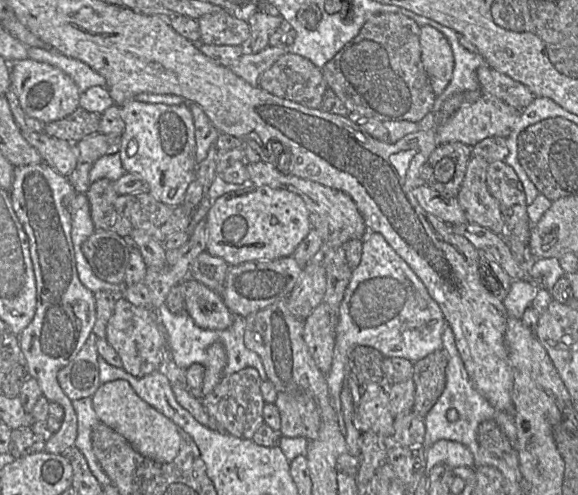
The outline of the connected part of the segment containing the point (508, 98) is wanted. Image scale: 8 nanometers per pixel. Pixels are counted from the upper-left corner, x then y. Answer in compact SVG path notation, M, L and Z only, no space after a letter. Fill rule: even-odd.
M488 64L477 69L477 78L482 95L492 96L517 109L525 109L535 98L525 85Z

